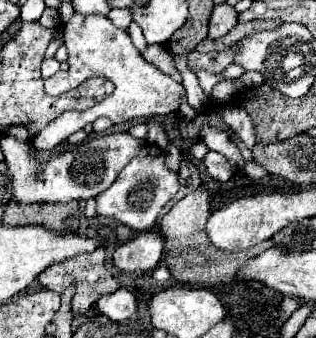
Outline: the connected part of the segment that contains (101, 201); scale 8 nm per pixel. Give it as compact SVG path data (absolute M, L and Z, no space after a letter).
M146 143L142 147L142 151L138 153L138 157L134 157L130 161L130 165L126 165L118 179L96 197L96 213L104 215L104 217L112 217L122 225L128 225L134 231L148 231L158 213L162 211L162 207L172 199L172 195L178 191L180 181L178 181L178 173L170 171L164 163L166 153L158 147L158 145L150 145Z

